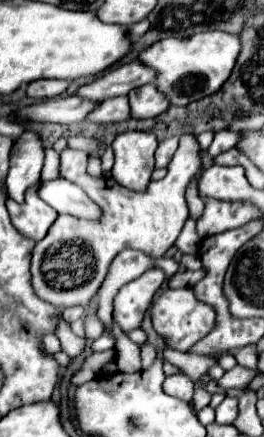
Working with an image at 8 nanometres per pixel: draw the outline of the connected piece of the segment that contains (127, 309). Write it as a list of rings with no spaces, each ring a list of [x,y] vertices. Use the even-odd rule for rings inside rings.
[[[150,270],[120,288],[118,296],[114,298],[114,318],[124,332],[140,328],[142,316],[146,308],[152,304],[152,296],[165,279],[164,272]]]

